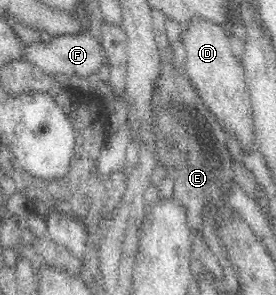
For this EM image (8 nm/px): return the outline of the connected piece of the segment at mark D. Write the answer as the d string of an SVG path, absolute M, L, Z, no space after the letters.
M191 17L187 27L182 27L177 40L185 49L183 73L205 107L213 112L224 131L233 132L233 136L237 136L244 152L254 152L253 120L246 92L244 69L232 54L227 33L213 21Z

